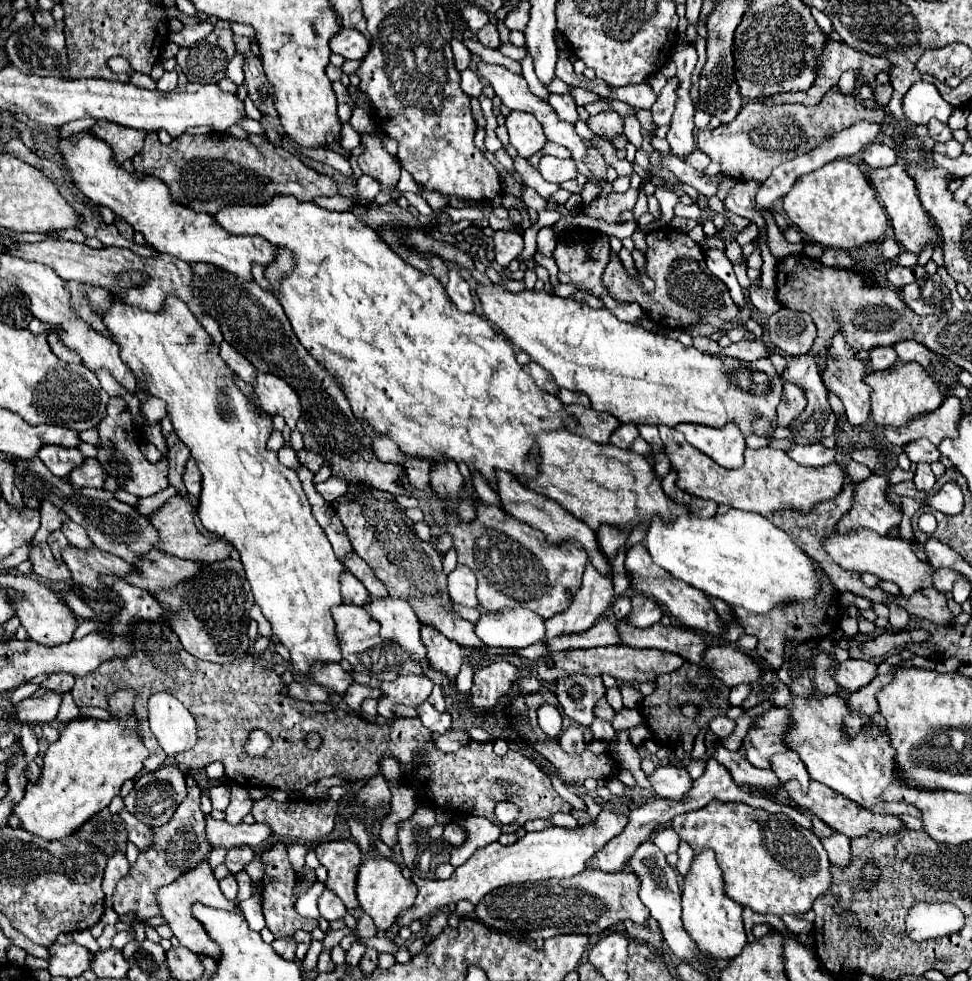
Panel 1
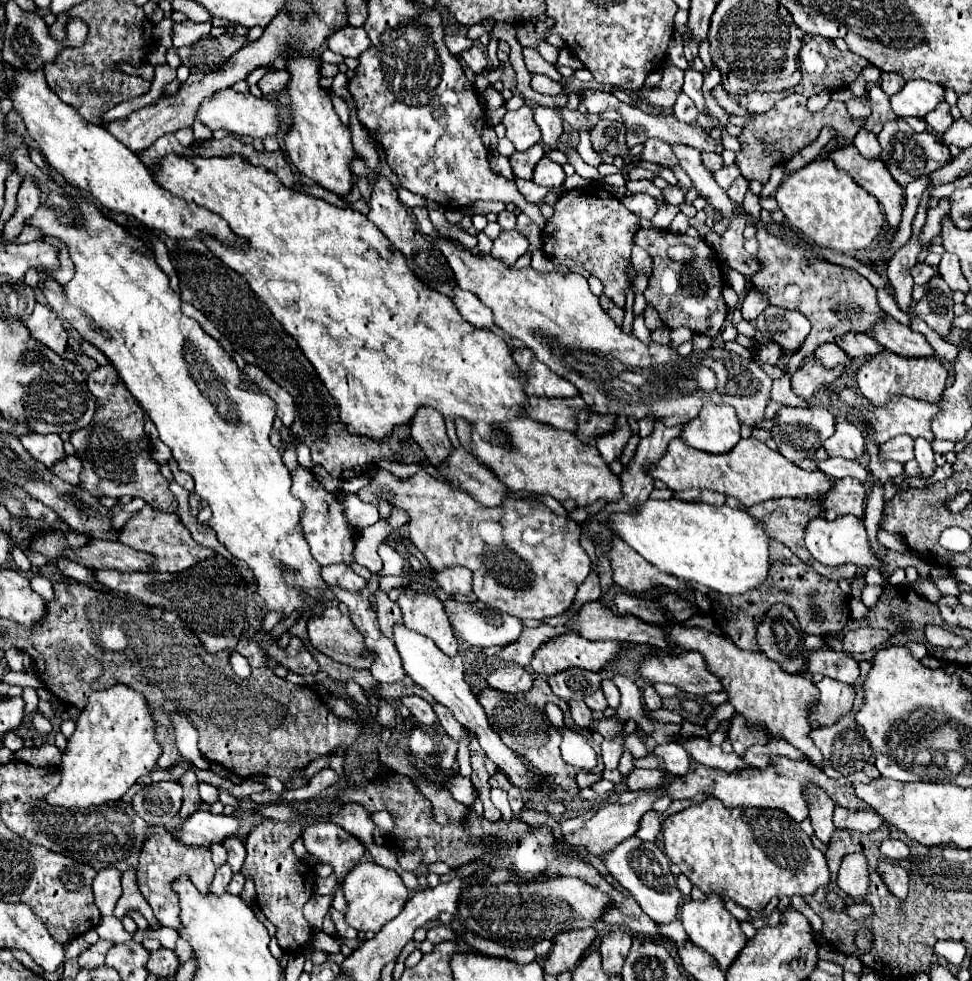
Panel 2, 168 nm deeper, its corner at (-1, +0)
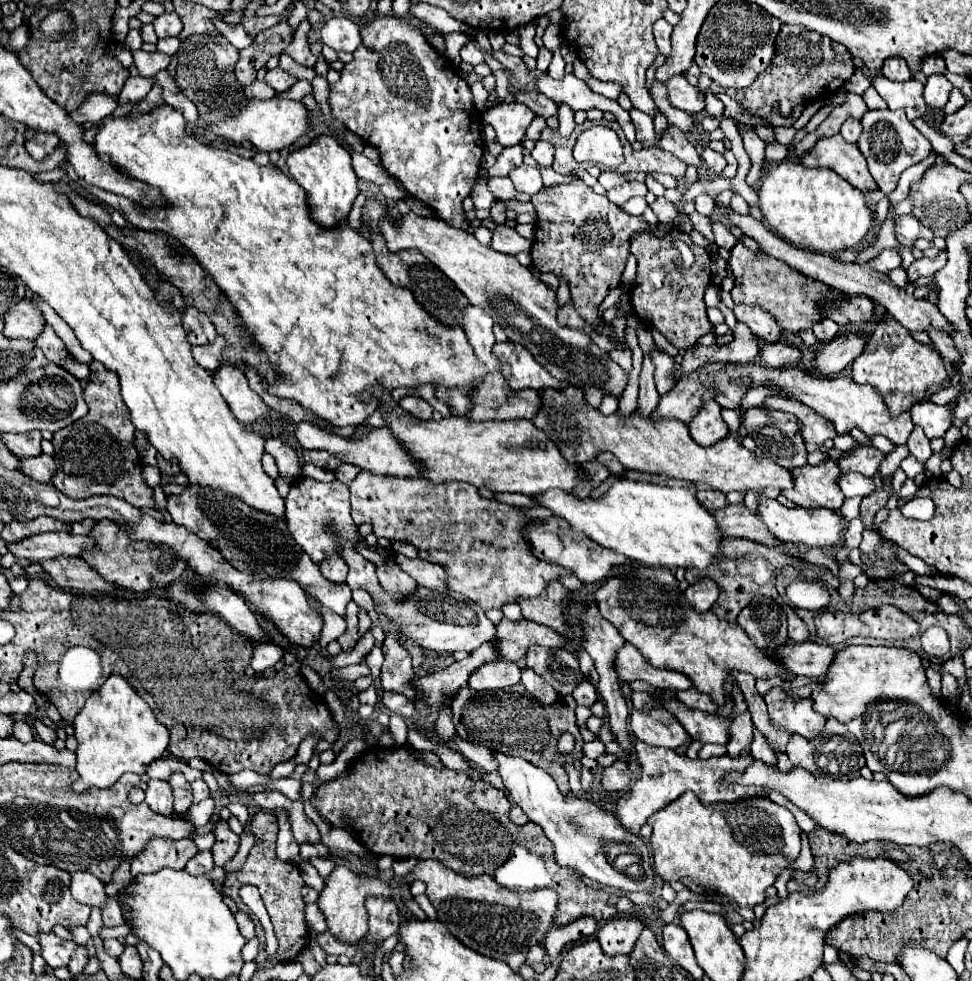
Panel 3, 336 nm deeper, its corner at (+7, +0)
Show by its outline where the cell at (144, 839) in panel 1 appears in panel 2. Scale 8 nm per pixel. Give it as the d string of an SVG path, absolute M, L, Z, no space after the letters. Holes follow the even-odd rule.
M154 825L152 829L148 829L146 839L142 843L142 851L138 857L138 881L140 881L140 891L144 895L144 899L150 903L150 907L154 909L156 919L160 921L160 925L164 927L172 927L178 933L182 931L182 923L180 923L180 903L178 897L172 889L172 883L176 881L176 877L180 879L182 875L186 875L200 893L208 893L210 891L210 883L214 879L216 867L212 863L212 853L204 847L192 847L192 845L182 845L178 839L174 839L168 833L160 833L160 825Z

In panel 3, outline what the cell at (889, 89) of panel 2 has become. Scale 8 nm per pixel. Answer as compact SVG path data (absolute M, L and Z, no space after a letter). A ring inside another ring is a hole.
M890 57L888 61L884 61L882 75L892 79L892 81L908 81L912 77L908 63L902 57Z

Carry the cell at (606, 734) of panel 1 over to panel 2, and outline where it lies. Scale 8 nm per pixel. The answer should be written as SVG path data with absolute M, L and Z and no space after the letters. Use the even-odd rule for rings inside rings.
M576 701L576 705L570 705L570 713L572 713L572 719L578 727L592 729L592 723L594 723L592 709L584 701Z

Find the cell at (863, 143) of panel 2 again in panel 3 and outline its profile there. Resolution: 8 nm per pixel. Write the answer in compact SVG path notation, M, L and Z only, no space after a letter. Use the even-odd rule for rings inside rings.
M846 119L846 123L842 125L842 131L840 131L840 135L848 143L856 143L858 137L860 137L860 133L862 133L862 125L860 125L858 119Z

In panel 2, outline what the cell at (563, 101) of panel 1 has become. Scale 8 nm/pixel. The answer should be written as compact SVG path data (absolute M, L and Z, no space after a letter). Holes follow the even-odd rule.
M532 75L532 89L538 93L544 93L544 95L562 95L564 93L564 89L556 81L552 81L544 75Z

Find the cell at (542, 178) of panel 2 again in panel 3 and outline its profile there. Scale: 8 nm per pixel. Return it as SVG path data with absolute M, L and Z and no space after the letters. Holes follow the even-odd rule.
M520 165L520 167L516 167L508 177L512 179L514 189L516 189L518 193L536 195L536 193L542 189L542 177L540 177L540 169L538 169L538 167Z

